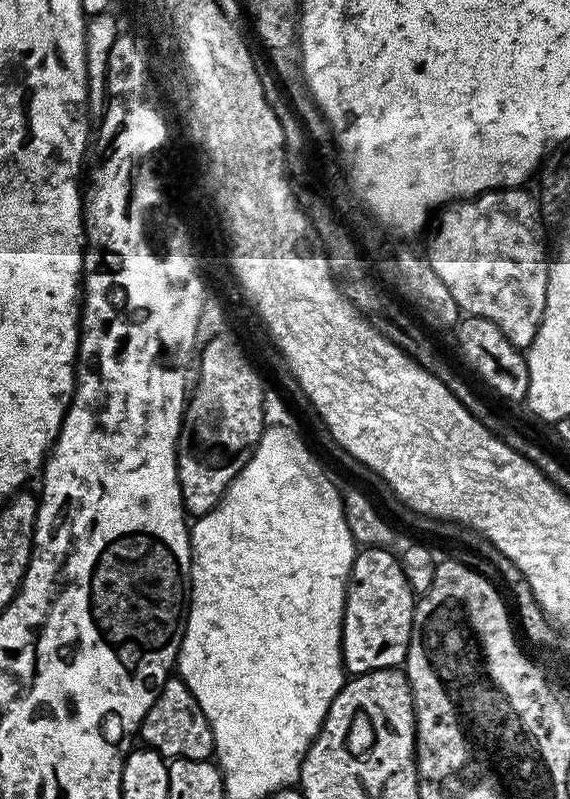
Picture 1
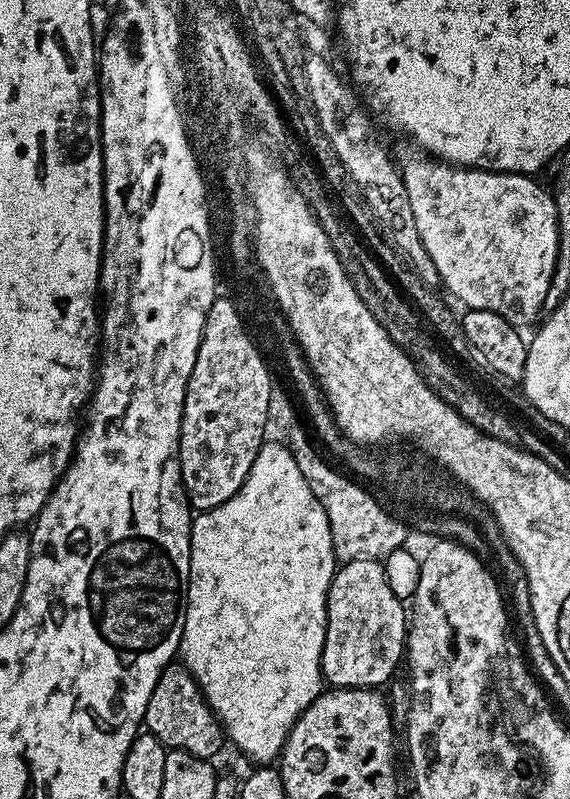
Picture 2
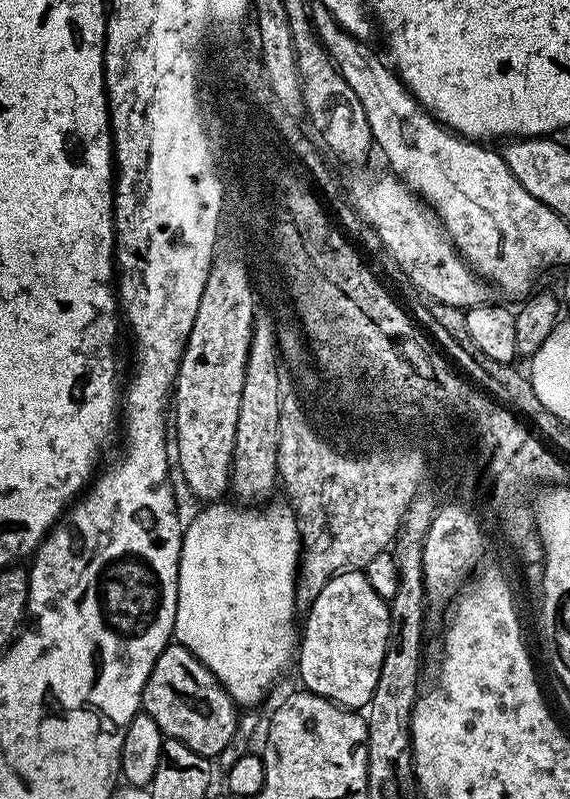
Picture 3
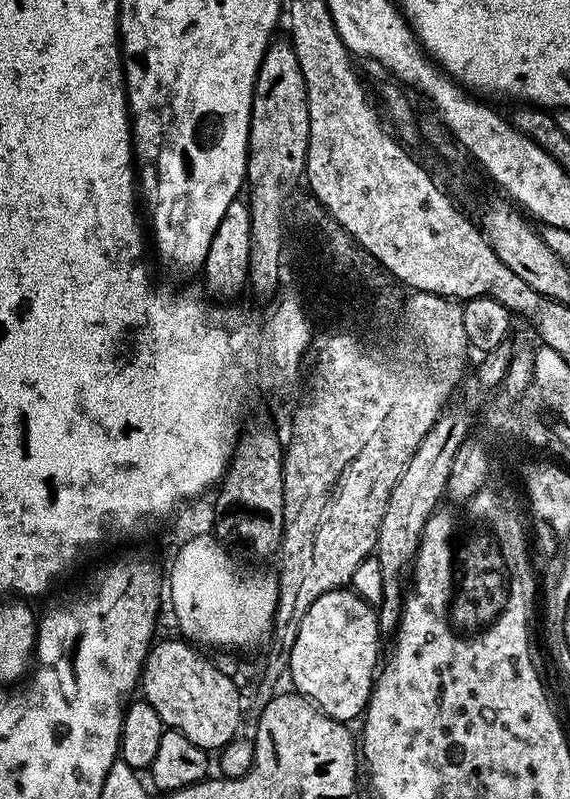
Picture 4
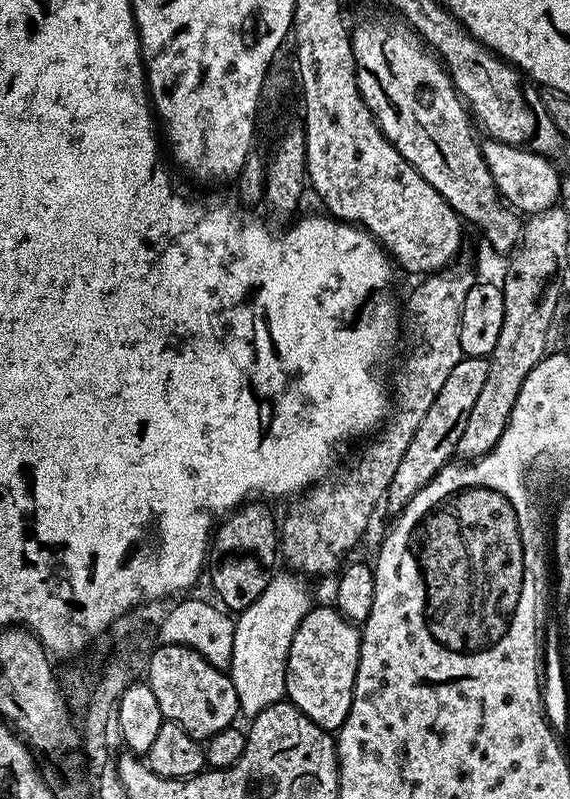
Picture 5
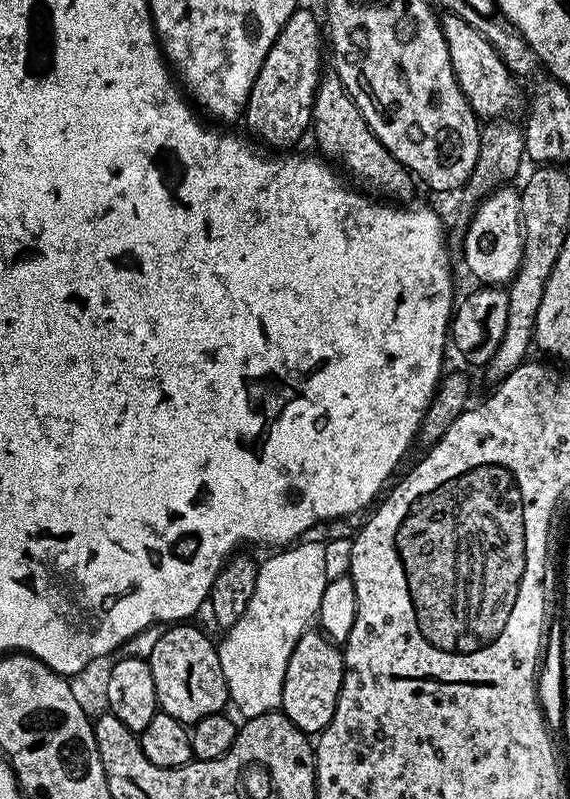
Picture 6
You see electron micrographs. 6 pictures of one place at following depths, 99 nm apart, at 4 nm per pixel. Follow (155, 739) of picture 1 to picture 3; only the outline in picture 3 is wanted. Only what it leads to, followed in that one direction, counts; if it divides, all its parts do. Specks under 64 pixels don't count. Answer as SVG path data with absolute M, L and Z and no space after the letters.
M177 642L162 650L154 662L140 702L143 712L158 722L167 739L182 742L190 746L190 750L209 758L219 757L220 752L226 750L226 742L236 733L237 703L210 669L190 649Z

